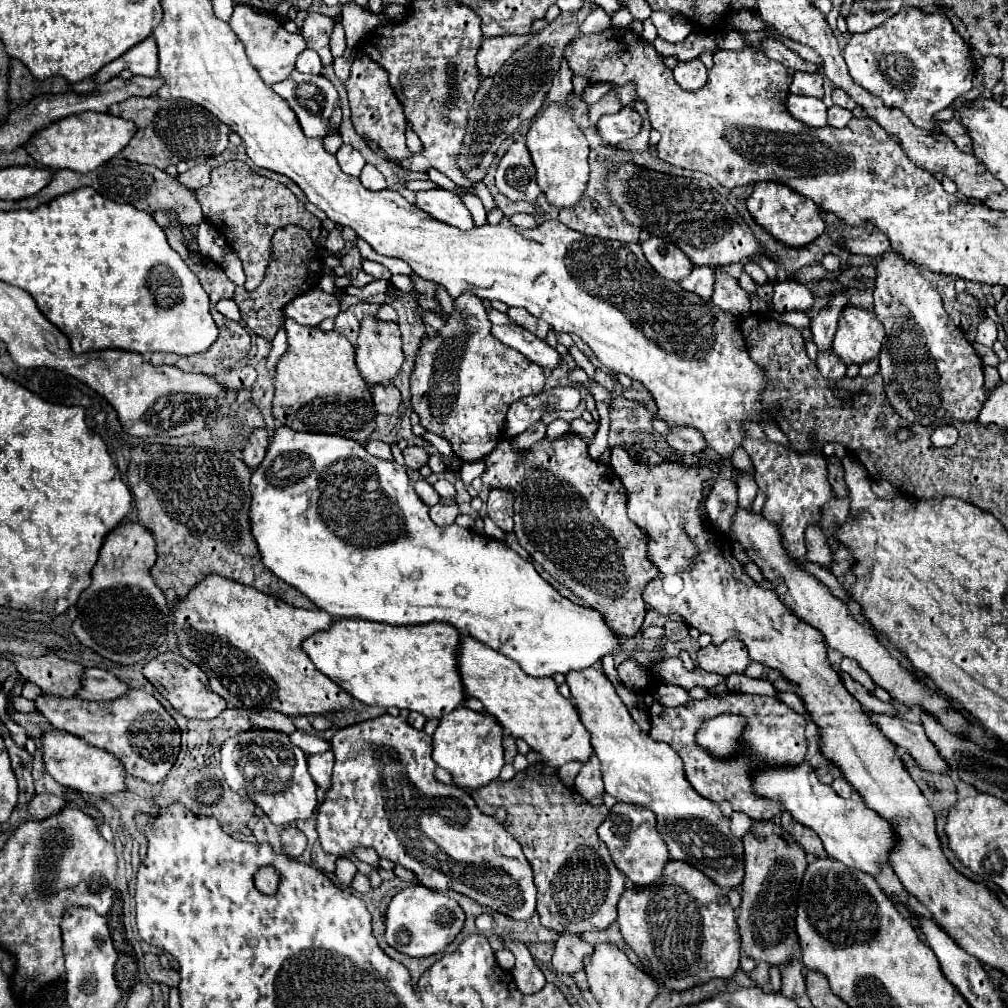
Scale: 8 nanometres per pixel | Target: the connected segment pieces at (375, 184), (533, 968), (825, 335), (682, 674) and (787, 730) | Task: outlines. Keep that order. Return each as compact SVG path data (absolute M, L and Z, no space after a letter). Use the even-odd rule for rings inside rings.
M365 165L363 167L363 173L359 175L359 179L363 181L363 185L371 191L379 191L379 189L385 189L387 183L385 183L385 177L381 175L381 171L373 165Z
M501 937L505 941L505 947L513 951L513 955L517 957L515 961L515 967L513 967L513 977L515 977L515 983L519 987L521 993L525 995L531 995L531 993L537 993L541 991L541 987L547 983L545 981L545 975L543 971L537 967L535 959L531 957L527 945L519 943L519 941L513 941L509 937Z
M839 291L831 297L829 305L823 307L811 321L811 333L813 333L813 343L817 345L817 351L825 353L831 349L831 341L835 335L839 311L849 303L849 297L845 291Z
M669 657L663 663L657 663L655 665L655 671L657 671L657 675L663 681L673 683L673 685L681 685L685 689L693 689L695 685L703 685L707 689L713 689L715 685L719 685L719 683L725 681L723 675L707 673L707 671L703 671L697 665L695 665L693 671L685 669L685 665L683 665L683 661L679 657Z
M735 691L727 695L709 695L707 699L701 699L701 701L691 699L689 703L679 707L665 707L653 701L651 707L647 709L647 715L651 721L649 735L655 741L669 743L679 753L679 757L685 763L685 775L693 785L693 789L699 791L699 795L717 803L721 803L723 799L729 799L733 805L733 811L741 811L755 821L773 819L781 813L779 801L759 799L761 795L753 791L753 777L755 777L755 771L763 767L771 767L771 765L793 767L805 759L807 743L803 733L805 731L803 715L789 709L777 697L765 697L763 701L763 695L749 695L749 693L735 693ZM723 713L733 713L745 719L745 727L743 727L743 735L739 737L739 751L735 759L715 759L713 755L709 755L707 749L703 749L695 741L695 733L701 729L701 725Z

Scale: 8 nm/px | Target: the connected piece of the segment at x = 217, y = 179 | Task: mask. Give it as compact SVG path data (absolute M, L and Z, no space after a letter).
M227 161L215 167L211 171L211 183L193 193L203 209L205 219L225 233L227 245L237 251L239 259L243 261L247 291L255 291L263 281L271 255L271 239L277 229L293 223L307 229L313 241L319 239L321 221L313 217L285 185L257 175L251 167L247 167L245 161Z

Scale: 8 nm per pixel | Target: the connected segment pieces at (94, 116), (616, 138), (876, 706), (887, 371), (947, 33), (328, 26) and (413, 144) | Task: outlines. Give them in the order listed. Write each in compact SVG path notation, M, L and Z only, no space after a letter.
M87 111L59 119L49 127L37 131L35 137L31 137L25 143L25 149L41 165L53 169L73 169L79 173L91 173L99 165L111 161L119 151L123 151L135 133L137 133L137 125L131 123L129 119L115 117L111 113Z
M623 107L619 113L615 115L605 115L603 119L599 119L597 123L597 131L601 133L601 137L607 143L619 143L625 141L633 135L637 135L643 127L643 119L641 115L631 109L631 107Z
M839 671L839 677L841 677L841 681L843 681L843 685L847 687L847 691L865 707L865 709L869 709L869 711L875 711L875 713L895 713L895 709L889 705L889 703L883 703L883 701L879 701L871 691L867 691L861 683L855 683L853 679L851 679L851 675L845 675L843 671Z
M889 251L877 265L873 299L875 315L885 325L885 339L879 353L879 373L883 377L883 387L891 407L899 411L899 415L911 425L919 423L927 427L935 425L939 419L957 419L963 423L973 421L985 403L983 363L973 345L967 341L965 333L945 313L941 297L931 283L921 277L915 265Z
M901 7L901 11L899 11L897 15L893 15L891 19L887 19L887 23L883 23L883 25L879 25L879 27L873 27L871 31L853 35L853 37L849 39L845 51L843 51L843 57L845 57L845 63L847 63L849 75L851 75L861 87L865 87L867 91L871 91L873 95L879 95L879 97L885 101L887 107L897 107L897 109L901 109L901 111L909 117L909 121L911 121L915 127L919 127L919 129L931 129L931 131L935 129L935 131L939 131L937 121L933 119L933 113L937 113L937 111L949 107L949 105L953 103L953 99L957 99L957 97L959 97L961 93L965 93L965 91L971 91L971 87L973 87L973 85L971 85L971 79L973 79L973 75L975 75L975 69L973 69L971 59L969 59L969 47L967 47L967 43L957 35L957 31L953 29L953 25L951 25L951 21L949 21L947 17L937 15L937 13L925 13L925 11L915 9L915 7Z
M315 15L315 19L311 21L305 21L301 31L303 31L303 37L307 41L307 47L309 49L315 49L323 61L323 67L331 67L333 63L333 55L331 55L331 49L329 49L329 39L331 39L331 33L333 33L333 21L329 21L329 17L325 15Z
M409 124L406 127L405 135L406 135L407 146L409 147L411 152L417 153L423 150L423 145L420 139L411 129L411 126Z

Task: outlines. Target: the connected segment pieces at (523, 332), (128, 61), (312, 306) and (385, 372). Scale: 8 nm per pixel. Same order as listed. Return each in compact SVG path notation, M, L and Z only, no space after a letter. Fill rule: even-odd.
M493 325L491 327L491 335L517 349L519 353L523 353L525 357L529 357L533 363L537 363L539 367L559 367L561 365L561 355L551 347L547 345L547 341L539 339L537 335L533 335L531 331L527 331L525 327L521 325Z
M147 37L143 43L137 43L131 47L123 57L107 63L93 79L97 85L107 83L109 79L117 77L123 69L129 69L133 75L145 75L155 77L157 75L157 45L155 37Z
M319 287L311 289L305 295L295 297L285 307L285 319L295 319L297 323L321 323L327 317L335 317L339 313L339 301L321 291Z
M365 317L361 321L359 343L357 343L357 349L355 349L355 363L357 363L357 369L363 375L365 383L371 385L371 387L385 385L391 379L395 379L401 371L401 365L403 365L399 325L391 323L391 321L381 321L377 317Z

